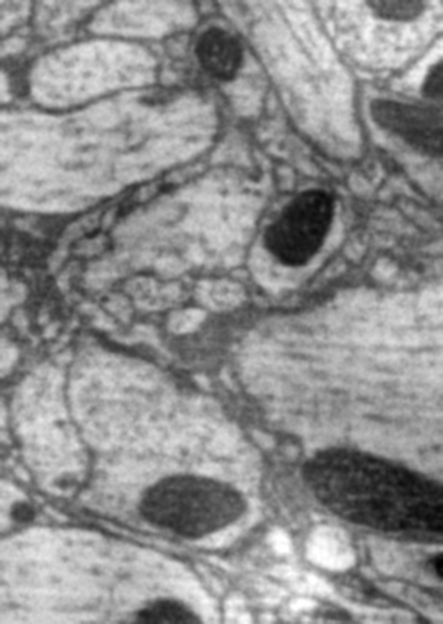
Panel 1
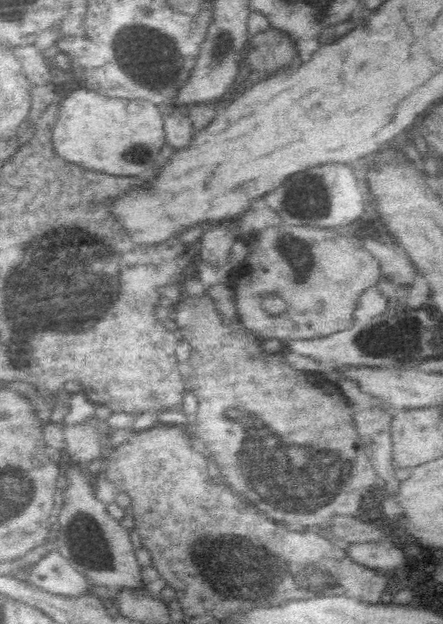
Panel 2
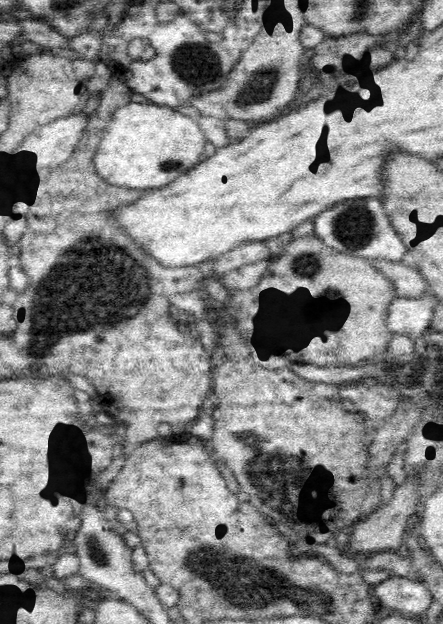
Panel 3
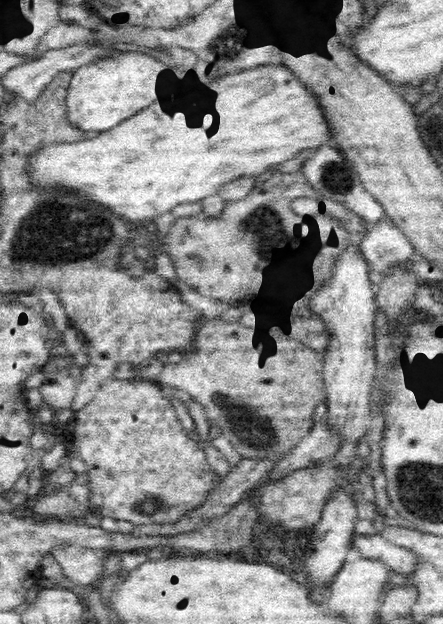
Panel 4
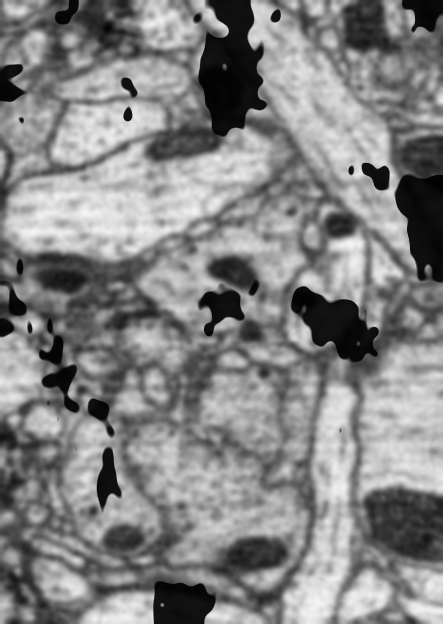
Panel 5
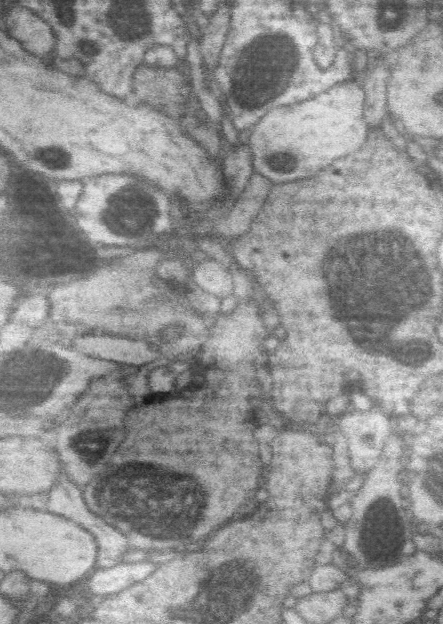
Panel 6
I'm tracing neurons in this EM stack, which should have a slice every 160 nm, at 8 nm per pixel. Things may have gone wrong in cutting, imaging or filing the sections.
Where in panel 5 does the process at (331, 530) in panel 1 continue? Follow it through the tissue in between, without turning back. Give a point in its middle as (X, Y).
(370, 594)

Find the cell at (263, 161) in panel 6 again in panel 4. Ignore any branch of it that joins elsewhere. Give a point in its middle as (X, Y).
(99, 95)

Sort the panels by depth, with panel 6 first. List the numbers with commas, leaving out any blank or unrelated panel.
6, 2, 3, 4, 5, 1

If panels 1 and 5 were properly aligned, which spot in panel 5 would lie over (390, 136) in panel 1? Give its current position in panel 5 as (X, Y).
(403, 166)

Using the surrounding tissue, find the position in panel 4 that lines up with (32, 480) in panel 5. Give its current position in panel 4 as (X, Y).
(38, 442)

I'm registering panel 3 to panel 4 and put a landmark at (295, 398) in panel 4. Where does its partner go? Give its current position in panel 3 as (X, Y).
(327, 446)

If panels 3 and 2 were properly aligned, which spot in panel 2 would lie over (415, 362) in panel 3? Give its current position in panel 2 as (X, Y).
(387, 327)

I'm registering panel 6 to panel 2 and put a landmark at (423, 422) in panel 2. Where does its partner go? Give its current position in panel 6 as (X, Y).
(37, 454)

